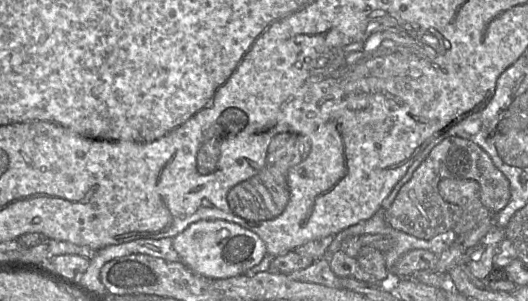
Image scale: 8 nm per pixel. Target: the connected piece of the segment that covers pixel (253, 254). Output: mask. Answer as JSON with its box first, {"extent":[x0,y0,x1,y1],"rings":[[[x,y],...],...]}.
{"extent":[172,220,267,279],"rings":[[[200,220],[192,223],[172,242],[180,262],[193,272],[210,279],[244,275],[267,254],[265,242],[256,233],[225,220]]]}

